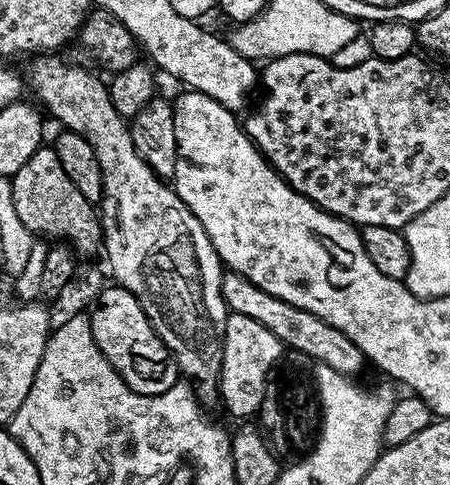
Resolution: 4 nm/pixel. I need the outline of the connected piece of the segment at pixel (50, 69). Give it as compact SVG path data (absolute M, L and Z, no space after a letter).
M38 55L30 65L29 88L46 104L45 112L55 117L69 132L80 135L92 147L96 163L100 163L104 191L100 202L100 220L104 234L104 253L110 260L113 280L122 288L132 291L144 307L144 315L154 325L163 343L174 354L174 362L183 378L196 386L197 399L208 407L219 400L218 377L222 373L222 352L224 351L224 327L228 310L222 294L224 266L218 257L212 239L204 231L200 219L180 199L173 184L157 177L140 159L132 143L132 135L127 118L118 113L110 98L107 82L93 77L86 69L78 65L65 65L58 55Z

